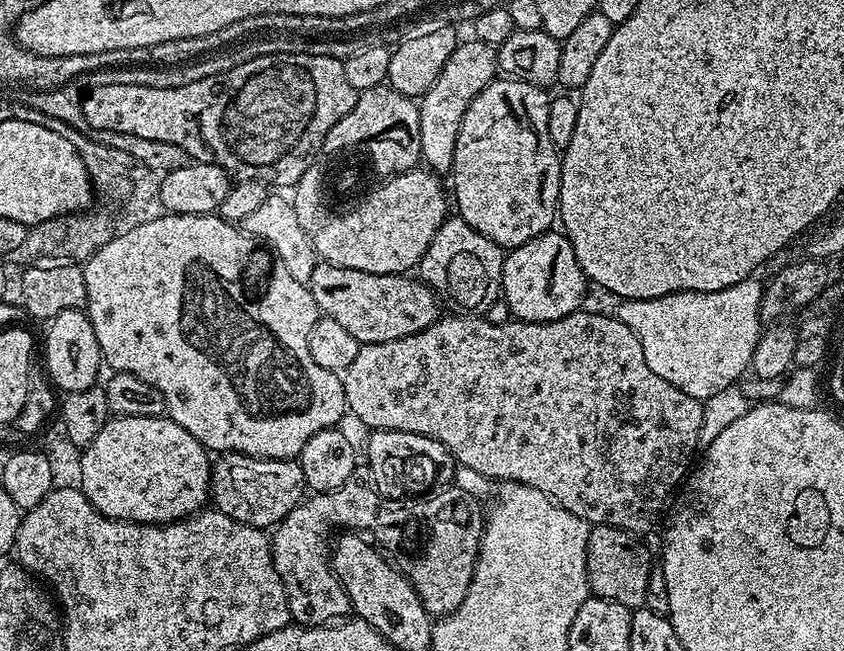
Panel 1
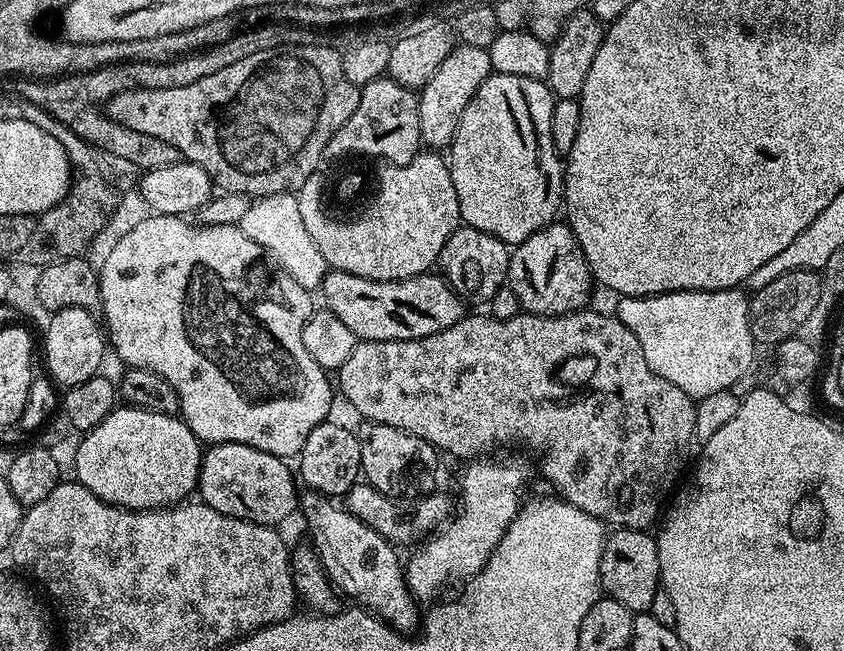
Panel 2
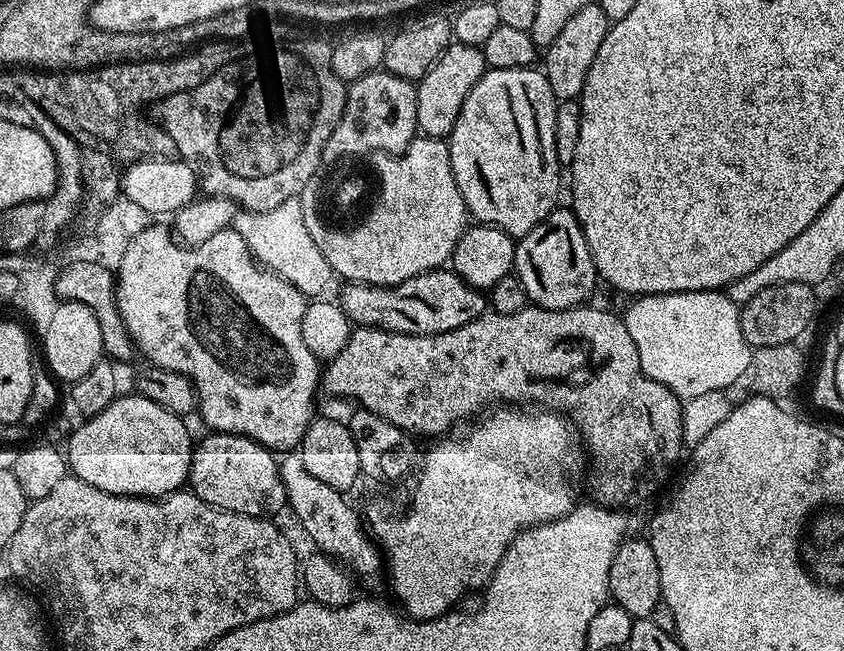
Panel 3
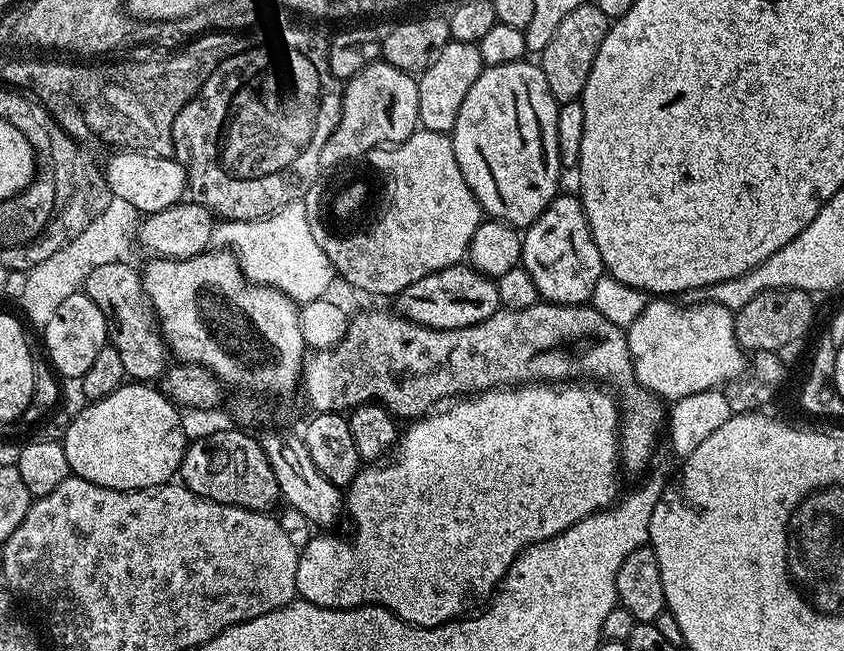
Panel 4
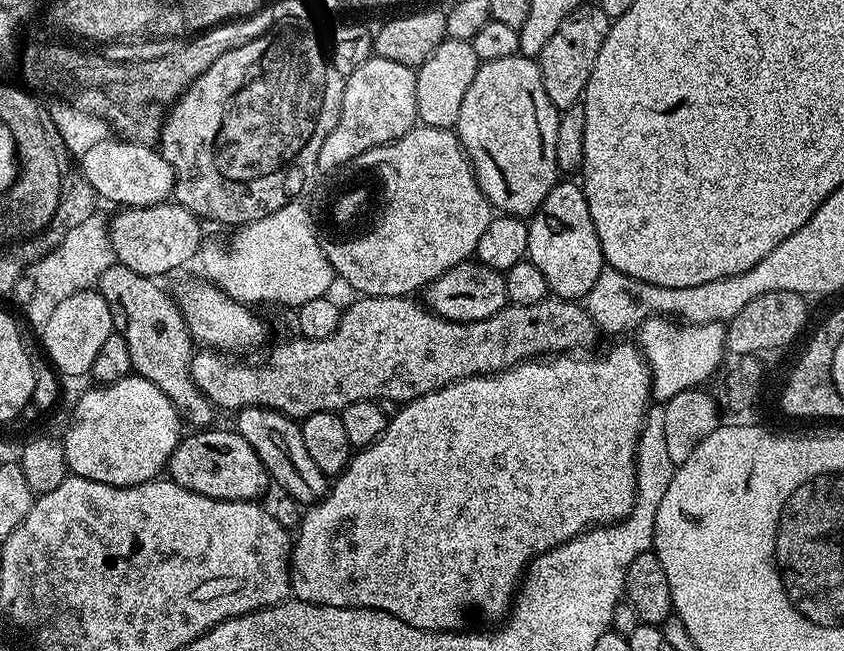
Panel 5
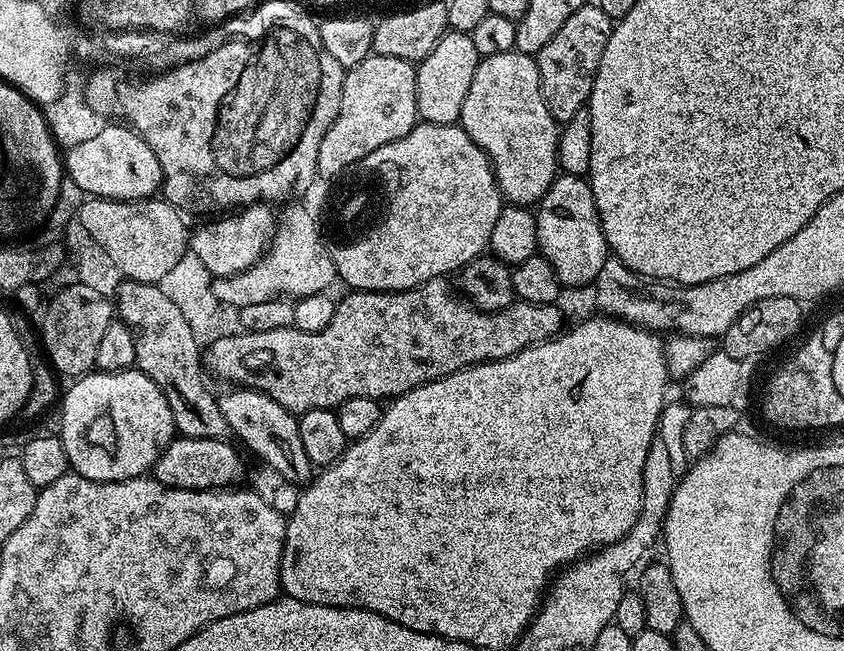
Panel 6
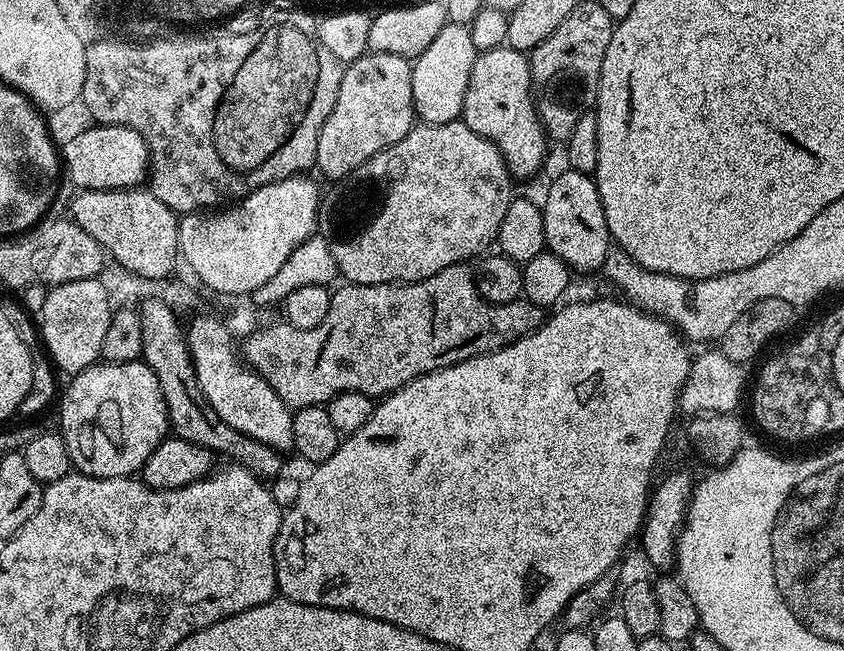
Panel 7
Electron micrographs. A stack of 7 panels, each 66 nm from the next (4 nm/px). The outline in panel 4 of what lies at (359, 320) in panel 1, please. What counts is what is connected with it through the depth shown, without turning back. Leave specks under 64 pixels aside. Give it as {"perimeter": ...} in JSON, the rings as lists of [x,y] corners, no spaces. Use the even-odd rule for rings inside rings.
{"perimeter":[[[464,262],[443,268],[434,274],[426,274],[426,278],[418,278],[414,286],[406,286],[406,290],[395,296],[394,304],[395,311],[407,320],[442,330],[477,324],[501,309],[495,279],[483,276]]]}

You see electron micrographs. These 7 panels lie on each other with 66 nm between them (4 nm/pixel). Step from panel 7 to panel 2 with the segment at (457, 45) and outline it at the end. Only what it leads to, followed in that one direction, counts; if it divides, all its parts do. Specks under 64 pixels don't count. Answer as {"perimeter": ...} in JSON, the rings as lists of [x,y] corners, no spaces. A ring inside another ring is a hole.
{"perimeter":[[[460,44],[453,48],[450,54],[446,54],[446,62],[442,62],[442,66],[438,66],[438,71],[434,73],[434,78],[430,78],[430,82],[426,82],[426,86],[419,89],[418,92],[420,102],[418,106],[420,139],[429,149],[444,150],[451,145],[452,136],[456,133],[456,128],[462,118],[462,110],[466,110],[466,106],[470,106],[470,98],[474,98],[478,86],[482,86],[482,82],[486,82],[486,78],[491,75],[493,75],[492,63],[486,48]]]}

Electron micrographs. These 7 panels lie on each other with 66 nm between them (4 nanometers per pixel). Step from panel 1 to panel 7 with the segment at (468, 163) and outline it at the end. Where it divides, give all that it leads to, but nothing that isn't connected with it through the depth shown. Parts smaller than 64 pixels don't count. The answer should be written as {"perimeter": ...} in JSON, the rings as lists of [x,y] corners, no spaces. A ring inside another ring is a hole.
{"perimeter":[[[505,46],[477,55],[474,70],[470,70],[470,86],[466,86],[462,119],[466,126],[470,126],[470,130],[498,146],[509,172],[517,181],[534,175],[543,166],[549,141],[538,123],[536,109],[532,103],[532,66],[525,53]]]}

